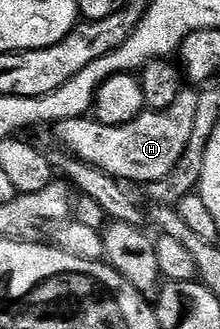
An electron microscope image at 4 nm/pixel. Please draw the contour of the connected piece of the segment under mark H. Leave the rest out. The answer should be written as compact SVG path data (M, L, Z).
M184 90L168 110L143 110L132 122L101 124L90 116L68 118L53 125L53 139L76 158L123 182L145 186L163 179L179 162L195 123L198 92Z

